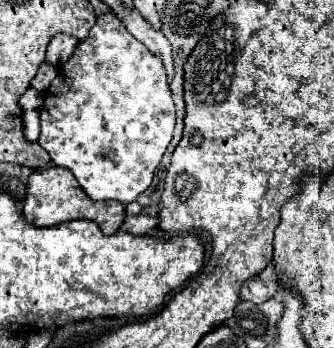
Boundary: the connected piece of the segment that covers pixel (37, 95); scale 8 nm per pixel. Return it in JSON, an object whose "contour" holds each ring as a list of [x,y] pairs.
{"contour":[[[30,88],[22,98],[20,98],[20,108],[22,110],[36,110],[42,104],[42,92]]]}

